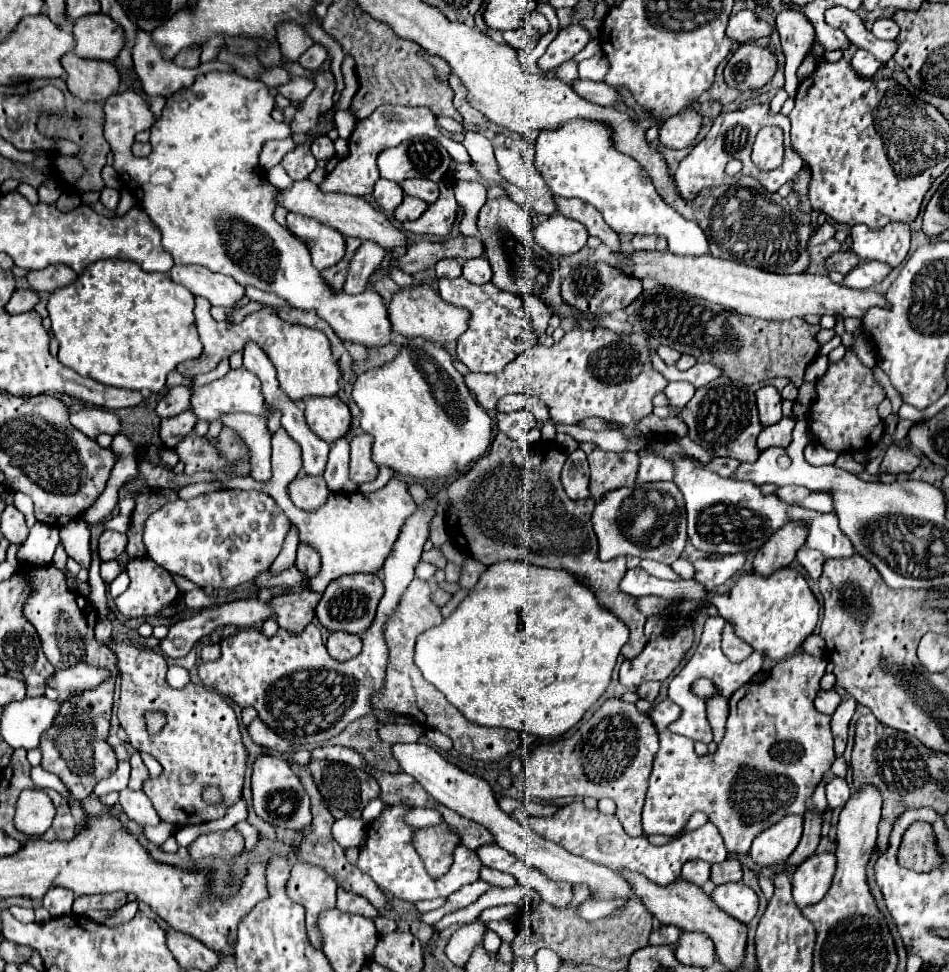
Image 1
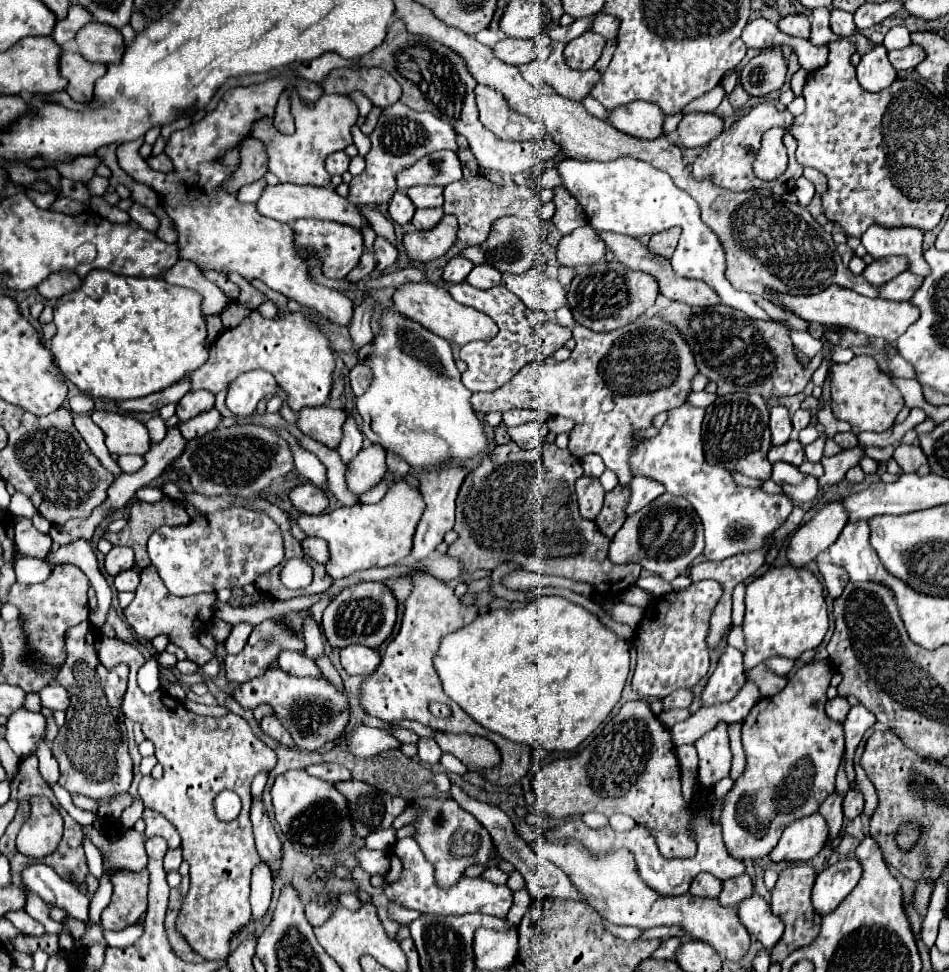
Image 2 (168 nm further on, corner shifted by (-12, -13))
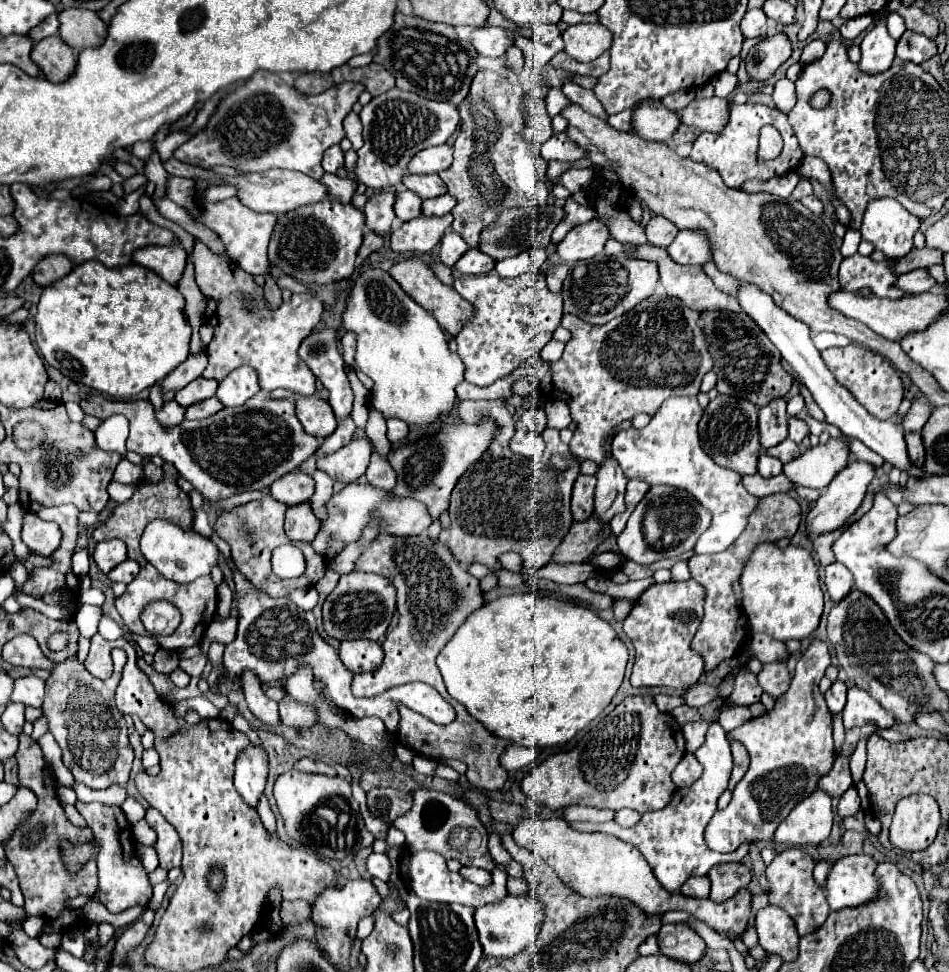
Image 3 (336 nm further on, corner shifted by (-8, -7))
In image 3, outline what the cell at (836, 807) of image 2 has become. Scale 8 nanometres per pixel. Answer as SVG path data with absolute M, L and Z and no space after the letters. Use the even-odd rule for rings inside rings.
M844 755L836 757L830 773L826 773L820 779L818 787L824 789L834 799L838 799L848 787L852 787L852 777L850 777L850 769L848 769L848 757L844 757Z

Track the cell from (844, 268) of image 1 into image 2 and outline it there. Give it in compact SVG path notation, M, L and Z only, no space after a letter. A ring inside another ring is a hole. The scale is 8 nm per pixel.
M890 257L890 259L876 259L864 269L864 277L868 279L870 285L880 287L900 271L906 271L906 261L900 257Z

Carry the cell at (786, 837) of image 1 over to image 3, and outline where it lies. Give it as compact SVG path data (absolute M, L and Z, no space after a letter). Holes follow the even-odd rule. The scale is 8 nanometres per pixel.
M816 789L808 799L800 801L796 809L780 823L774 833L776 843L782 845L818 845L822 843L832 829L832 805L828 793Z

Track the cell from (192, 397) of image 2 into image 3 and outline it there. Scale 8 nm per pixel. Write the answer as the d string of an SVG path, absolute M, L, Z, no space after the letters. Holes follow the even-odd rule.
M200 377L200 379L188 383L184 389L180 389L176 393L176 401L182 407L190 407L192 403L198 403L198 401L204 401L204 399L214 397L216 395L216 389L218 389L218 381Z

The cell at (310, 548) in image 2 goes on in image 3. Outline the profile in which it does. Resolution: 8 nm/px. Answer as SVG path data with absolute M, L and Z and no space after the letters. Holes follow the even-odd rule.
M300 503L300 505L288 507L284 529L286 529L286 535L292 541L306 541L306 543L310 543L316 537L318 529L320 529L320 521L312 513L310 503Z

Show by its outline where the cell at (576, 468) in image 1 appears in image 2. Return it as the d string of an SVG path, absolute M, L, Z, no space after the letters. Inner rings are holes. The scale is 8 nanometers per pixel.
M582 475L576 481L576 495L580 503L580 515L584 519L596 519L596 515L602 509L604 501L604 489L596 477L586 477Z

